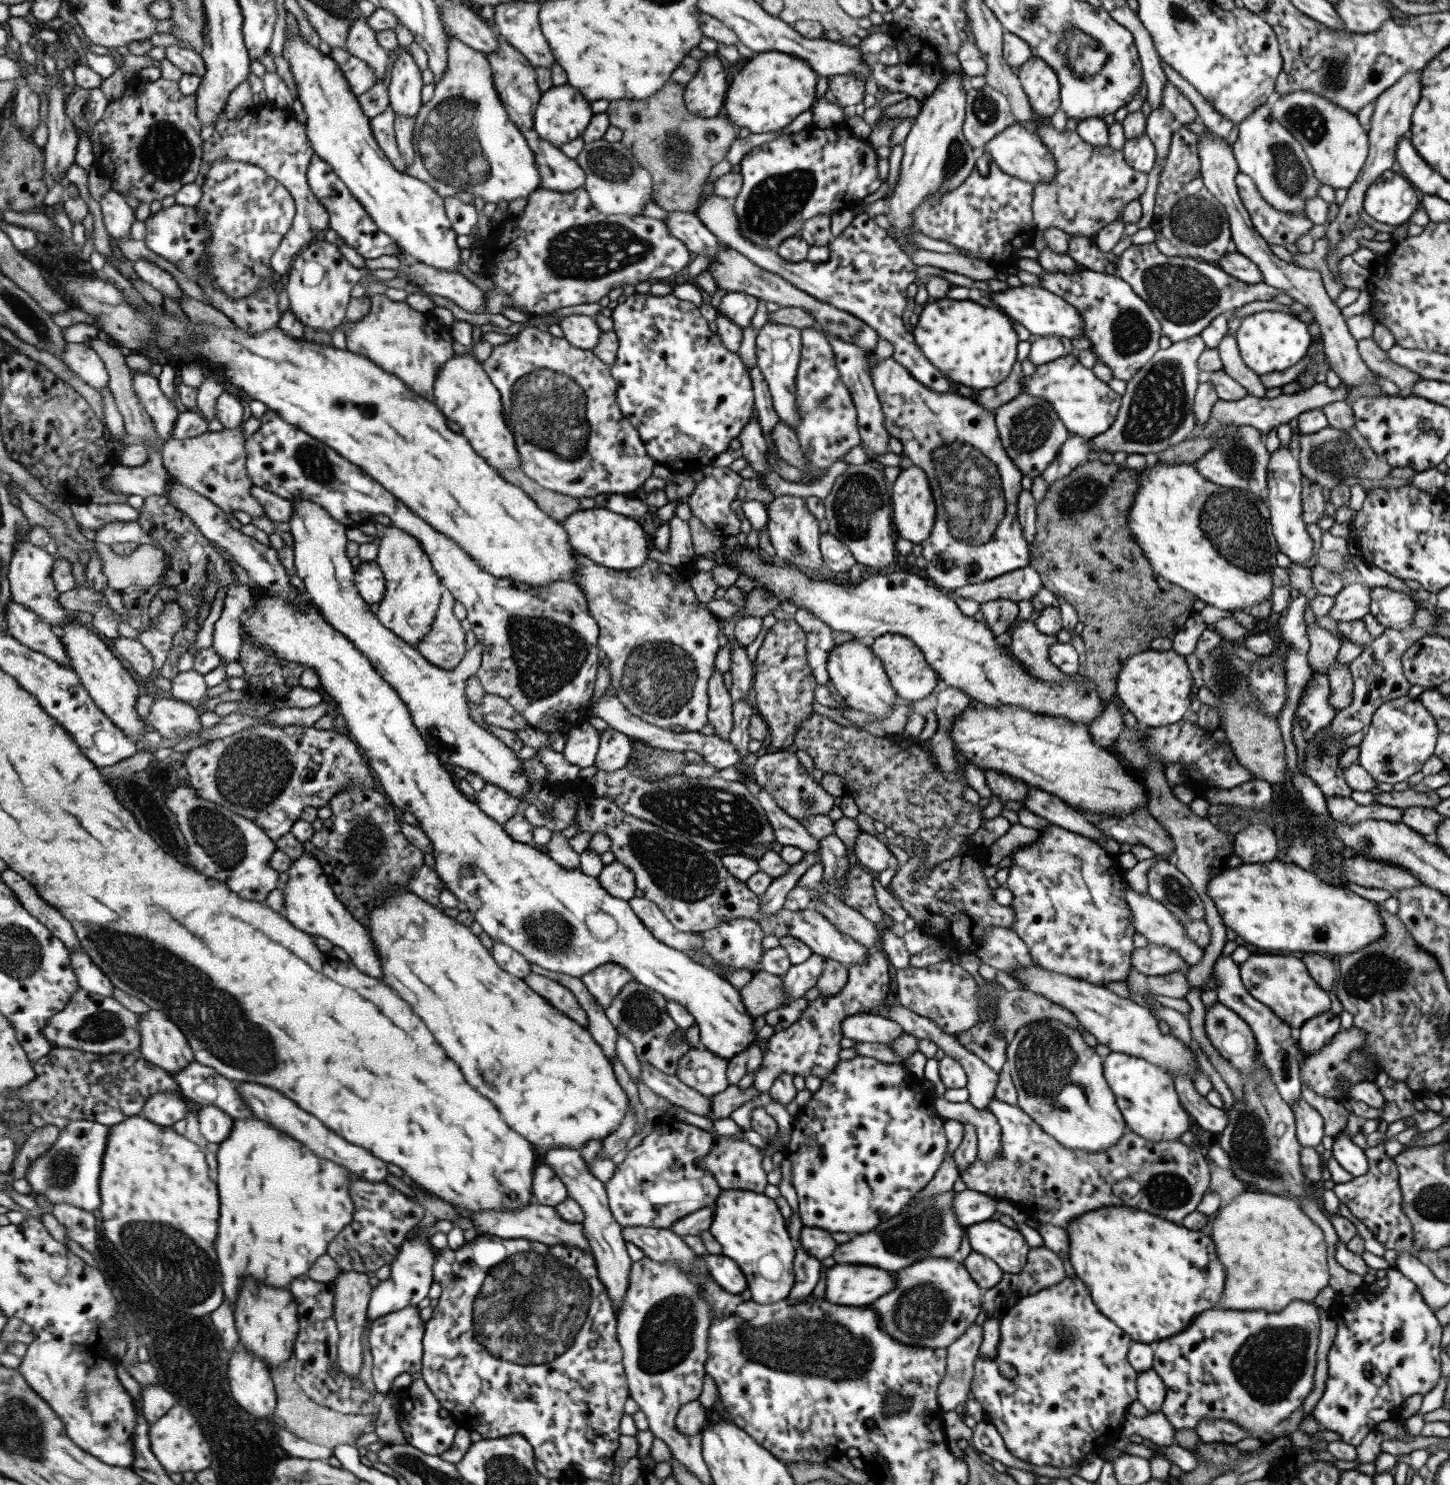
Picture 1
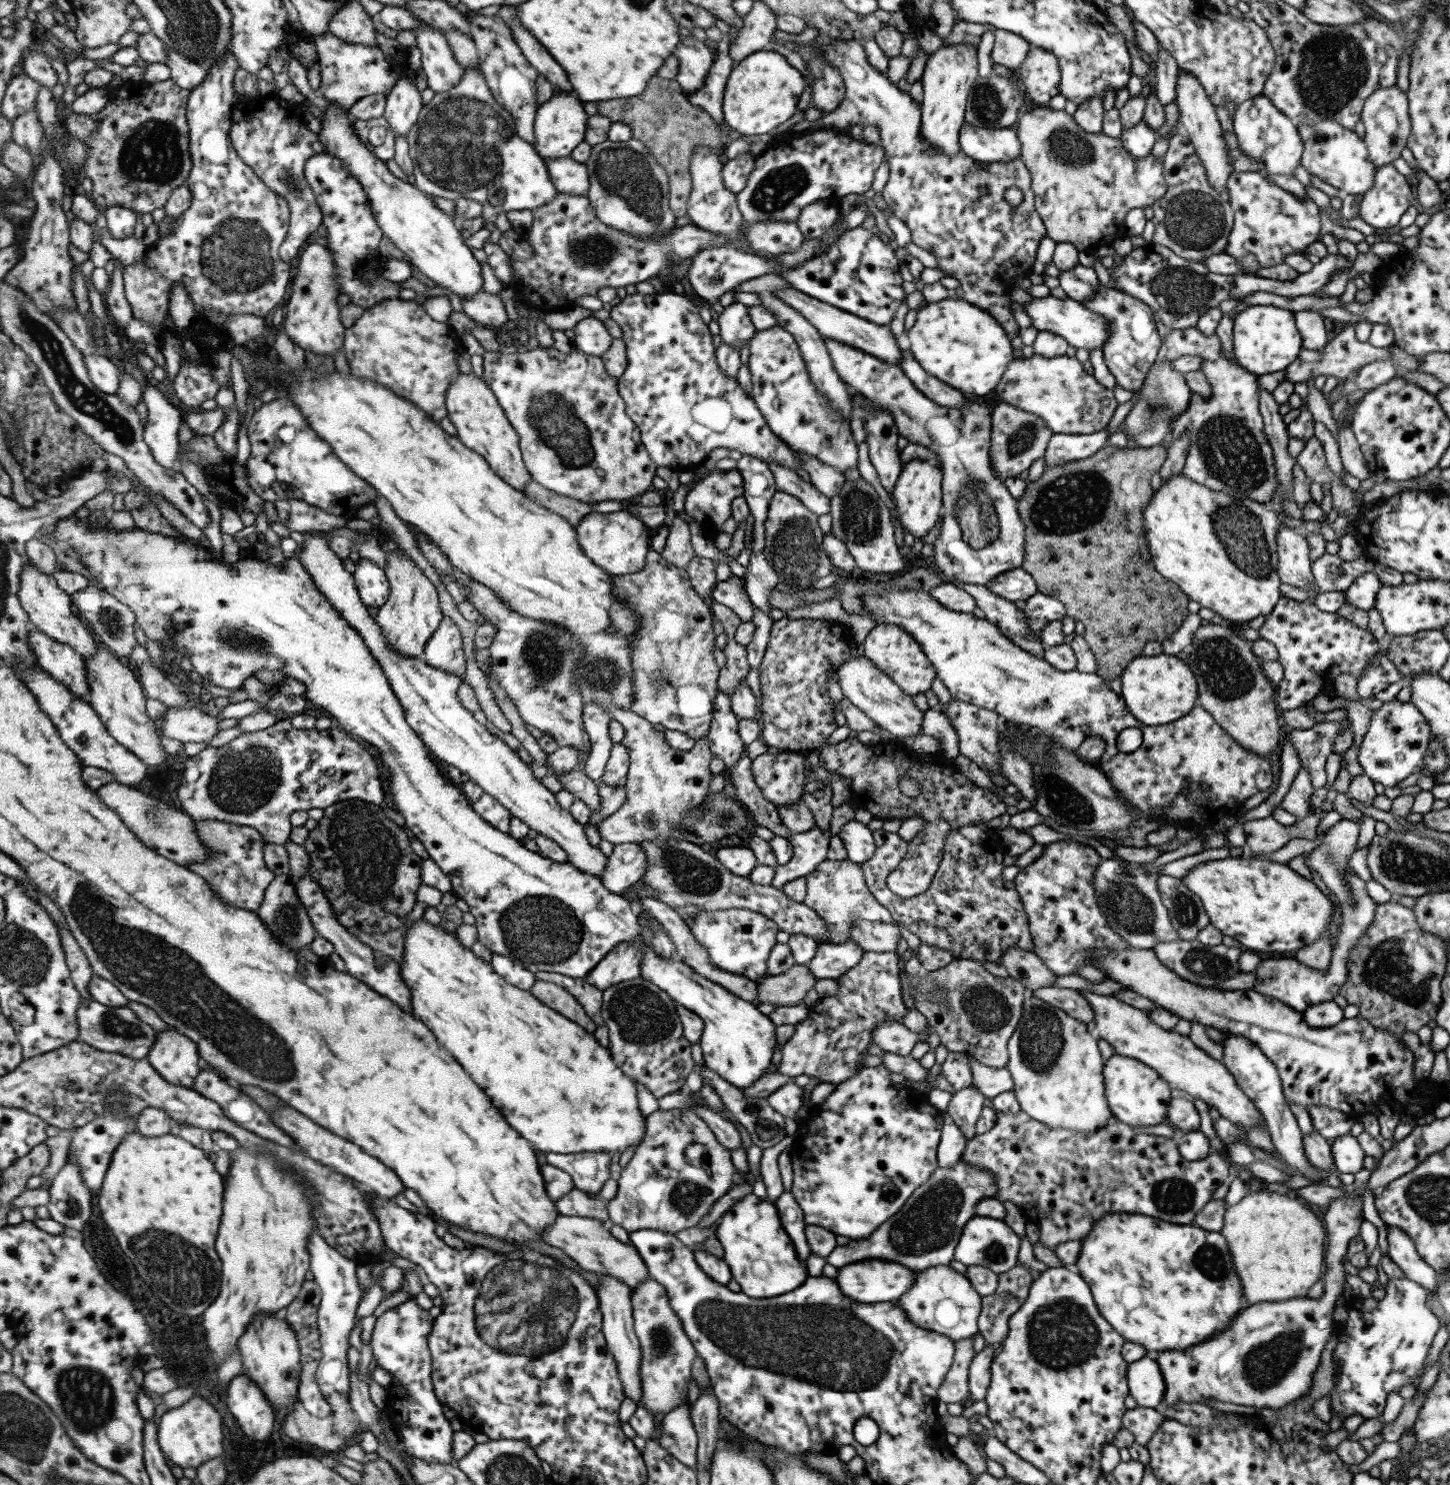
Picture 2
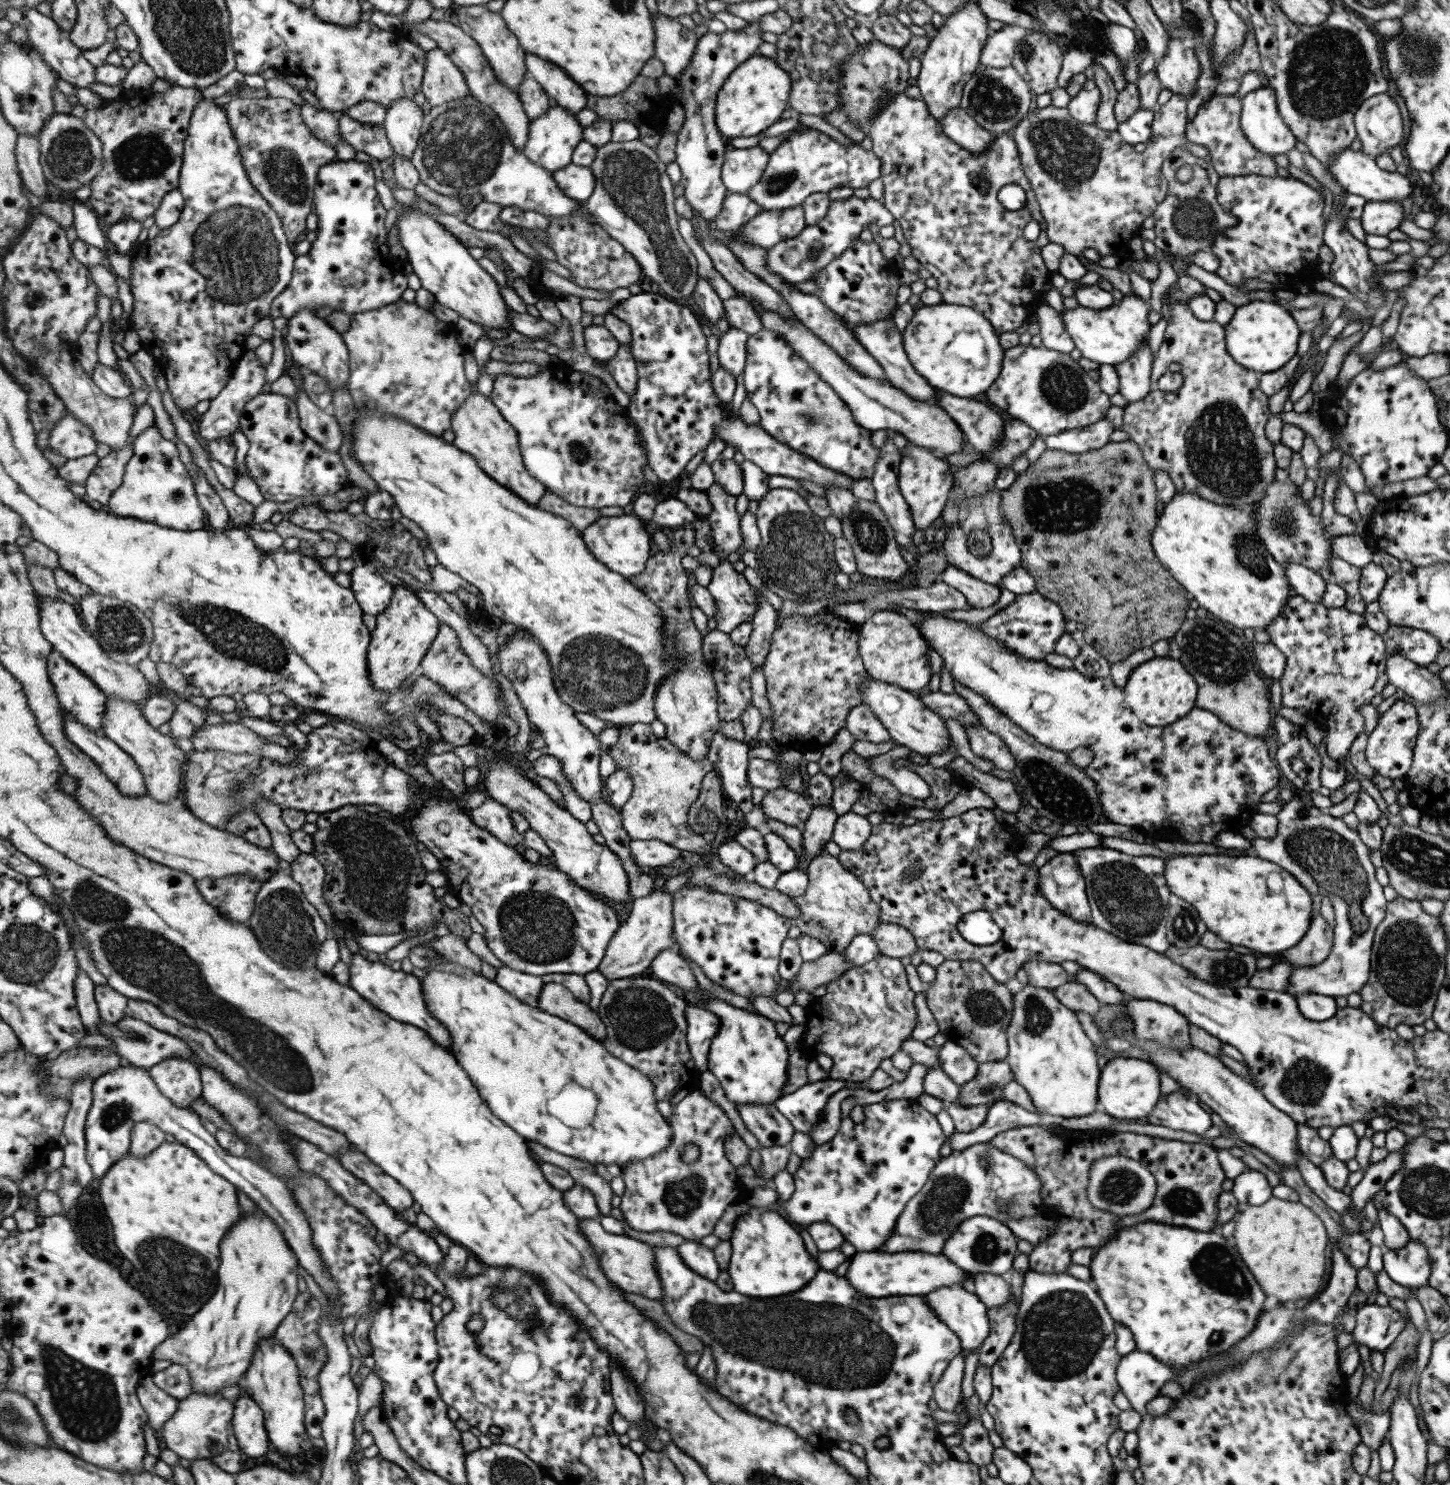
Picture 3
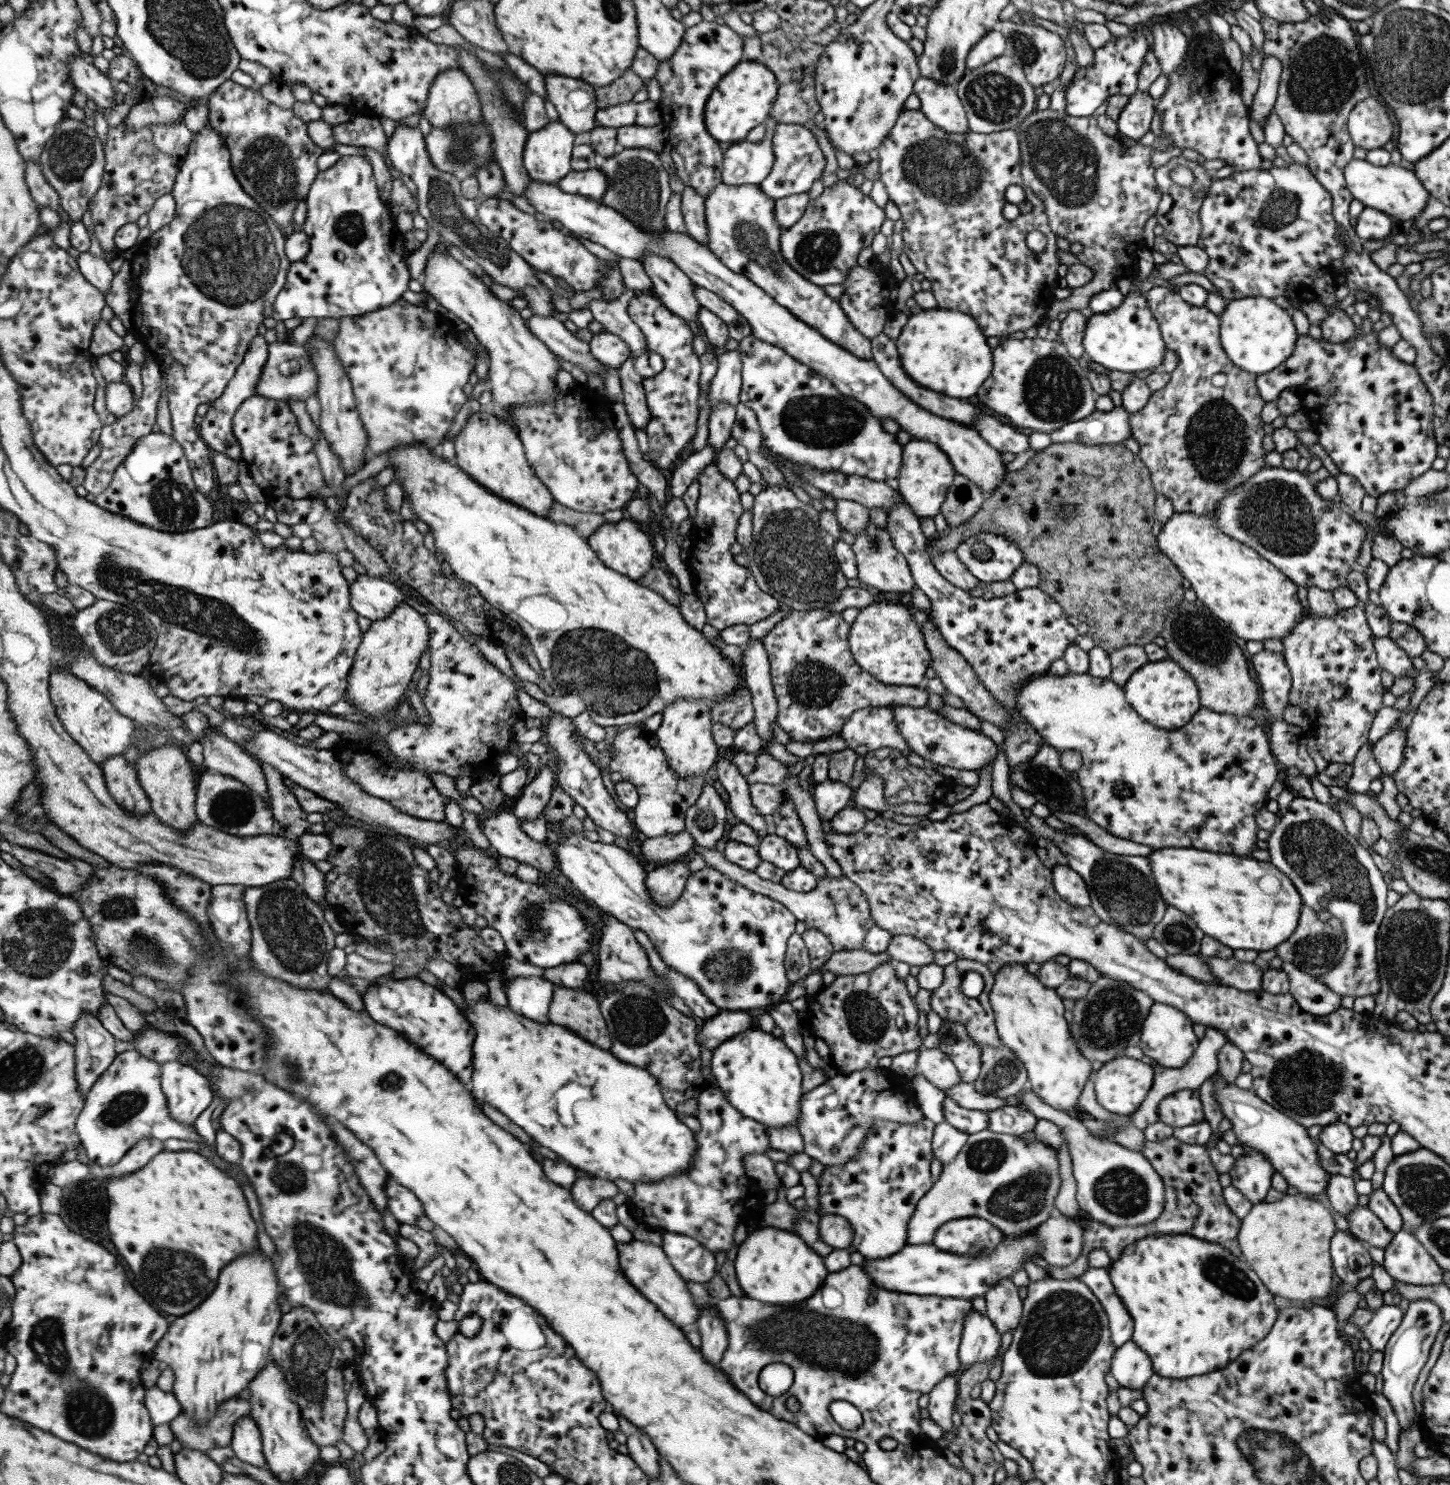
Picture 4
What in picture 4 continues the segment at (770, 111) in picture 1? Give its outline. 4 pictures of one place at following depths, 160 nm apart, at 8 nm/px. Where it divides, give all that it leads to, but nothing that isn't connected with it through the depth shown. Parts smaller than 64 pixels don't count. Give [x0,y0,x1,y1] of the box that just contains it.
[702,60,776,146]

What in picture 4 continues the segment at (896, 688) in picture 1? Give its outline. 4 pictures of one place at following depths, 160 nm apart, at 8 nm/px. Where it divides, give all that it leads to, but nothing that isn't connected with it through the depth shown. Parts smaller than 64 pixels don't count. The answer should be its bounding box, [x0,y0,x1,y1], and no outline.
[847,602,930,687]

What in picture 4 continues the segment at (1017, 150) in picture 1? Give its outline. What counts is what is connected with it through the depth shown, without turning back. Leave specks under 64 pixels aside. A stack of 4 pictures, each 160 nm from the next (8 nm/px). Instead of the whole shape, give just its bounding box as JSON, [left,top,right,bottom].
[912,77,968,134]

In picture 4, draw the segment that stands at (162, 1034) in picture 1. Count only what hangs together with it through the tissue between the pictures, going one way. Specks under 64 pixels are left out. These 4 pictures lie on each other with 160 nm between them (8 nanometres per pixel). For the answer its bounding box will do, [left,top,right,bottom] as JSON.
[162,1061,213,1126]

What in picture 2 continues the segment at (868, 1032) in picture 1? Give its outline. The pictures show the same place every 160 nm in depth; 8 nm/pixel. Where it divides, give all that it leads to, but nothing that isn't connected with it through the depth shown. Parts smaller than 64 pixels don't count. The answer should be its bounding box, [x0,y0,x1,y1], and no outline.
[871,1020,918,1057]

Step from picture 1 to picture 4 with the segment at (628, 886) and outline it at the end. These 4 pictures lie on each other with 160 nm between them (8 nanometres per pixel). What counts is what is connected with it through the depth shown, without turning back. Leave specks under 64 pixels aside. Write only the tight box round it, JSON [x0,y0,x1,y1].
[639,828,694,867]

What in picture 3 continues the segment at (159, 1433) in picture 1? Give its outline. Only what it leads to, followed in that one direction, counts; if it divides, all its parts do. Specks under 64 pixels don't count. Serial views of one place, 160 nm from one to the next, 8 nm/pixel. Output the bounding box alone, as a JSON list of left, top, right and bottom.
[163,1393,236,1461]

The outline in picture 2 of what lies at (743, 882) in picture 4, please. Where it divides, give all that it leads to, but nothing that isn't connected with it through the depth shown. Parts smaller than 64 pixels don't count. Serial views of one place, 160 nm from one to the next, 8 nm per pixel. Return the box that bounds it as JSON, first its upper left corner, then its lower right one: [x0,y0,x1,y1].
[597,702,893,944]

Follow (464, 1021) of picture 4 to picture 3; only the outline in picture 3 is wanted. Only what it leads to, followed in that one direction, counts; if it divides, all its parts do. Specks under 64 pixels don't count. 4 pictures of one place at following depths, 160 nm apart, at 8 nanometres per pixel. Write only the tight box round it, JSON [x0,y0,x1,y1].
[349,953,454,1051]

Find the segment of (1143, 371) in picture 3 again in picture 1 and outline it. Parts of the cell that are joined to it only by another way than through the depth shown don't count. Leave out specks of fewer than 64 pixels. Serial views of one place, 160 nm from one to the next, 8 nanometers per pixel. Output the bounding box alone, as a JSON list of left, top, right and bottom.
[1037,268,1162,381]

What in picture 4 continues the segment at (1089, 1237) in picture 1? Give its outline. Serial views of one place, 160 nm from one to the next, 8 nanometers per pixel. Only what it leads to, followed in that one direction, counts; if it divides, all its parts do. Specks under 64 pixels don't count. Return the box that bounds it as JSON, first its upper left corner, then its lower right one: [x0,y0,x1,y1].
[1105,1234,1278,1379]

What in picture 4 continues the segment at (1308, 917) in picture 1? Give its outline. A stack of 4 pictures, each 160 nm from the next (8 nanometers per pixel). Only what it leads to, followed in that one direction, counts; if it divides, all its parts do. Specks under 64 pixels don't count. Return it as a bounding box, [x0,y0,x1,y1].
[1146,847,1301,952]

